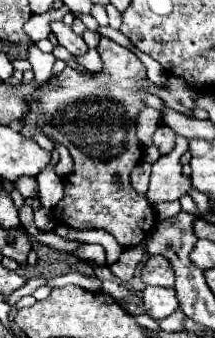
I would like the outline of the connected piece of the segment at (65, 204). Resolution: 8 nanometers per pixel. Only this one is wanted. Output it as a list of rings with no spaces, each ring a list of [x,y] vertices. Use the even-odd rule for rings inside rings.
[[[109,38],[101,40],[96,49],[101,56],[103,68],[99,72],[79,72],[67,66],[61,76],[53,80],[53,88],[43,96],[43,100],[37,102],[23,118],[21,134],[31,138],[33,130],[41,130],[45,136],[65,144],[73,156],[73,172],[67,176],[67,182],[63,182],[65,196],[53,208],[57,222],[65,222],[67,226],[81,230],[105,230],[113,234],[121,246],[135,246],[151,232],[155,224],[153,206],[143,196],[135,194],[129,184],[129,172],[137,166],[143,154],[143,146],[135,136],[135,122],[139,112],[145,108],[143,94],[147,92],[147,72],[133,52]]]

